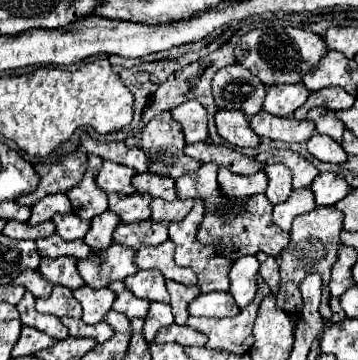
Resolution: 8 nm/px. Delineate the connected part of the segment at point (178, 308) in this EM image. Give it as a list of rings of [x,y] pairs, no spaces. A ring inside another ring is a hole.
[[[166,281],[166,289],[170,293],[170,305],[172,305],[172,313],[178,325],[184,325],[188,319],[188,305],[200,295],[200,287],[198,285],[182,285],[176,281]]]

